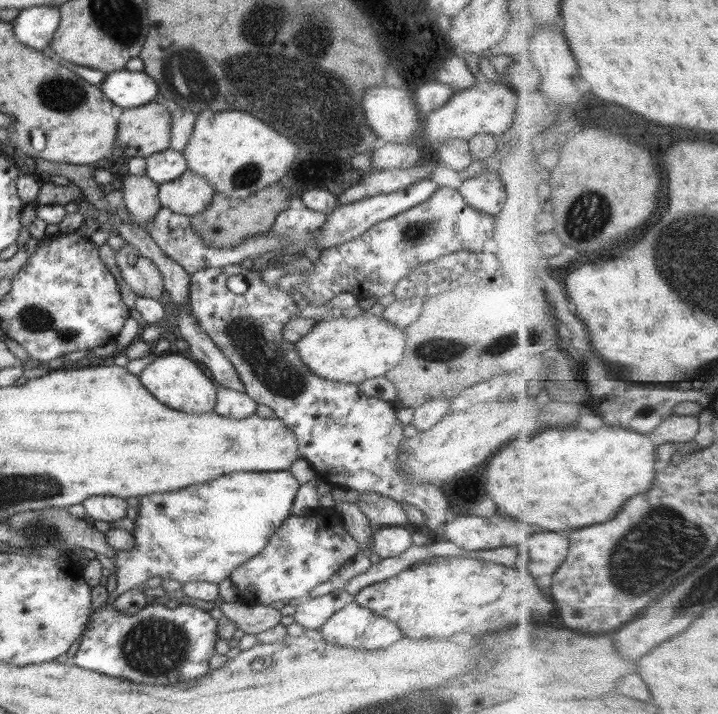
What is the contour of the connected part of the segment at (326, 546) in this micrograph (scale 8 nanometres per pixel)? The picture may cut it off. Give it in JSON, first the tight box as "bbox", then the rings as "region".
{"bbox":[229,514,361,606],"region":[[[291,514],[282,522],[279,530],[276,530],[271,536],[264,551],[242,563],[232,572],[229,578],[234,586],[238,588],[239,600],[249,605],[271,606],[305,600],[315,586],[334,576],[344,562],[348,562],[361,550],[361,544],[348,531],[344,532],[344,528],[338,522],[332,526],[332,530],[328,525],[326,526],[328,532],[321,532],[320,518],[322,518],[322,514],[316,514],[316,516],[294,516]]]}

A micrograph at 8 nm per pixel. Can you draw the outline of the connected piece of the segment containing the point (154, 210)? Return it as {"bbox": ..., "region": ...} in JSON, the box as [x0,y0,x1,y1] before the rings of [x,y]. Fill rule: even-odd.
{"bbox":[122,174,161,226],"region":[[[127,174],[123,178],[122,196],[131,222],[142,226],[161,210],[158,186],[148,175]]]}

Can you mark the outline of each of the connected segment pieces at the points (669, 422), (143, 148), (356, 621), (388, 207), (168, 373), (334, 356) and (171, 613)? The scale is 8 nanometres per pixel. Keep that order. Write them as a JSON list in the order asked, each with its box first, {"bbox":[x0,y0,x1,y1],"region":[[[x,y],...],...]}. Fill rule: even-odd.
[{"bbox":[653,415,700,444],"region":[[[674,415],[668,418],[653,434],[662,437],[667,443],[684,444],[696,440],[700,434],[699,416]]]},{"bbox":[118,101,172,158],"region":[[[156,101],[124,109],[118,119],[118,144],[125,156],[146,158],[170,148],[172,115]]]},{"bbox":[319,601,402,650],"region":[[[354,601],[336,611],[319,629],[328,643],[358,650],[380,650],[402,638],[396,623]]]},{"bbox":[314,178,438,249],"region":[[[431,178],[418,180],[418,182],[414,182],[414,184],[410,184],[410,186],[406,186],[406,188],[402,190],[376,194],[376,196],[370,196],[370,198],[362,198],[362,200],[358,202],[350,202],[350,204],[336,206],[334,210],[329,212],[324,228],[314,232],[314,239],[316,239],[316,243],[318,243],[318,248],[327,249],[350,241],[364,234],[376,223],[393,218],[405,212],[405,210],[418,206],[418,204],[422,202],[426,202],[438,188],[438,184],[432,181]]]},{"bbox":[139,354,217,414],"region":[[[180,354],[156,357],[140,373],[139,379],[149,393],[158,401],[173,410],[184,411],[186,414],[205,414],[214,411],[217,403],[217,385],[205,368],[192,358]]]},{"bbox":[294,309,405,384],"region":[[[364,309],[362,314],[351,319],[338,317],[316,323],[294,345],[302,362],[316,375],[336,382],[359,384],[392,370],[404,356],[405,340],[405,329],[392,325],[382,315],[376,316]]]},{"bbox":[71,602,219,686],"region":[[[105,602],[93,612],[83,634],[78,651],[71,661],[72,664],[109,677],[126,678],[132,682],[160,684],[160,686],[206,675],[211,670],[209,659],[215,653],[214,644],[219,639],[217,619],[208,611],[190,604],[180,604],[172,609],[156,602],[142,607],[131,615],[120,613],[113,604]]]}]

